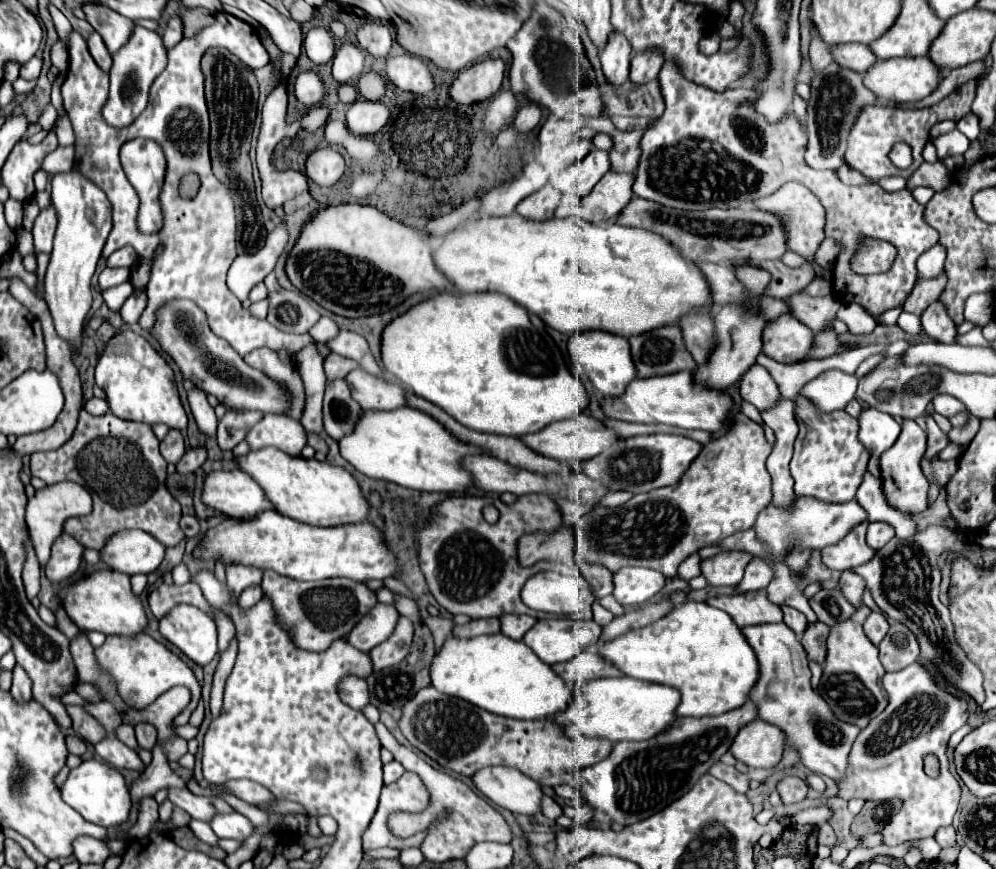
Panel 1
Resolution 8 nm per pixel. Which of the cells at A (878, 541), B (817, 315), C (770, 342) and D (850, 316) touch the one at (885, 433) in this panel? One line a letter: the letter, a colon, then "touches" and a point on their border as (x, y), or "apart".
A: apart
B: apart
C: apart
D: apart

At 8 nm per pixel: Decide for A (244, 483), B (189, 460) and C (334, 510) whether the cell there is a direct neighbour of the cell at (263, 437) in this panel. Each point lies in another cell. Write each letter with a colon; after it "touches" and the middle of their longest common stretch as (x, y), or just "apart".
A: apart
B: apart
C: touches (276, 447)

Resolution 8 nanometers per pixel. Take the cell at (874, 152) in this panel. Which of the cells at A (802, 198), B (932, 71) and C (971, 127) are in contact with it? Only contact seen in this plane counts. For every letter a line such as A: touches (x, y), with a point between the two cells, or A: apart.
A: apart
B: touches (890, 103)
C: touches (963, 116)

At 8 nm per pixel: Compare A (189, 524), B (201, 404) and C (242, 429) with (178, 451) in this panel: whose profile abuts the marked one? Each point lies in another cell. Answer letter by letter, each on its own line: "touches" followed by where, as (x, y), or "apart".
A: apart
B: apart
C: apart

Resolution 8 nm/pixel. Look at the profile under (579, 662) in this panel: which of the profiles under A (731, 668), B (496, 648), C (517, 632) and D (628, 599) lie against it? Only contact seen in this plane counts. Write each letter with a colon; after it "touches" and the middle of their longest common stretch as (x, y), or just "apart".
A: touches (608, 661)
B: touches (560, 677)
C: apart
D: apart

